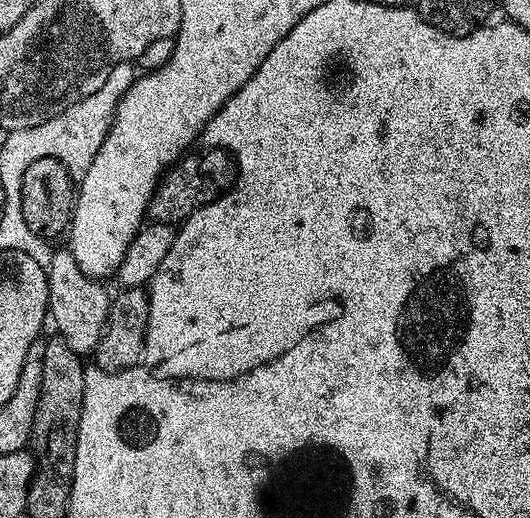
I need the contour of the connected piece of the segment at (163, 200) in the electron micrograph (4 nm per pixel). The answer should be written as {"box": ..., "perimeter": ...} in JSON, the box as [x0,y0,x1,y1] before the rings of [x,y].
{"box":[147,149,230,225],"perimeter":[[[204,149],[201,155],[192,154],[185,154],[178,165],[173,166],[160,180],[160,186],[156,188],[148,203],[147,218],[151,222],[179,225],[190,218],[199,207],[212,202],[218,193],[225,190],[230,179],[228,152],[223,149]]]}

